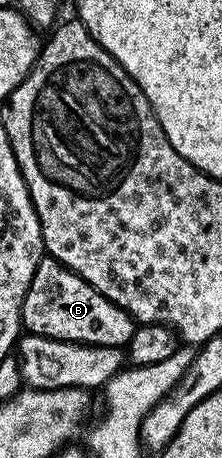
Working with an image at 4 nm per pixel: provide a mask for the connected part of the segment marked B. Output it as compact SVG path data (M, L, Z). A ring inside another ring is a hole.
M44 255L33 274L33 282L23 299L22 327L33 336L48 336L54 340L70 340L73 344L96 344L110 348L130 345L137 327L136 321L123 308L99 293L76 272Z

